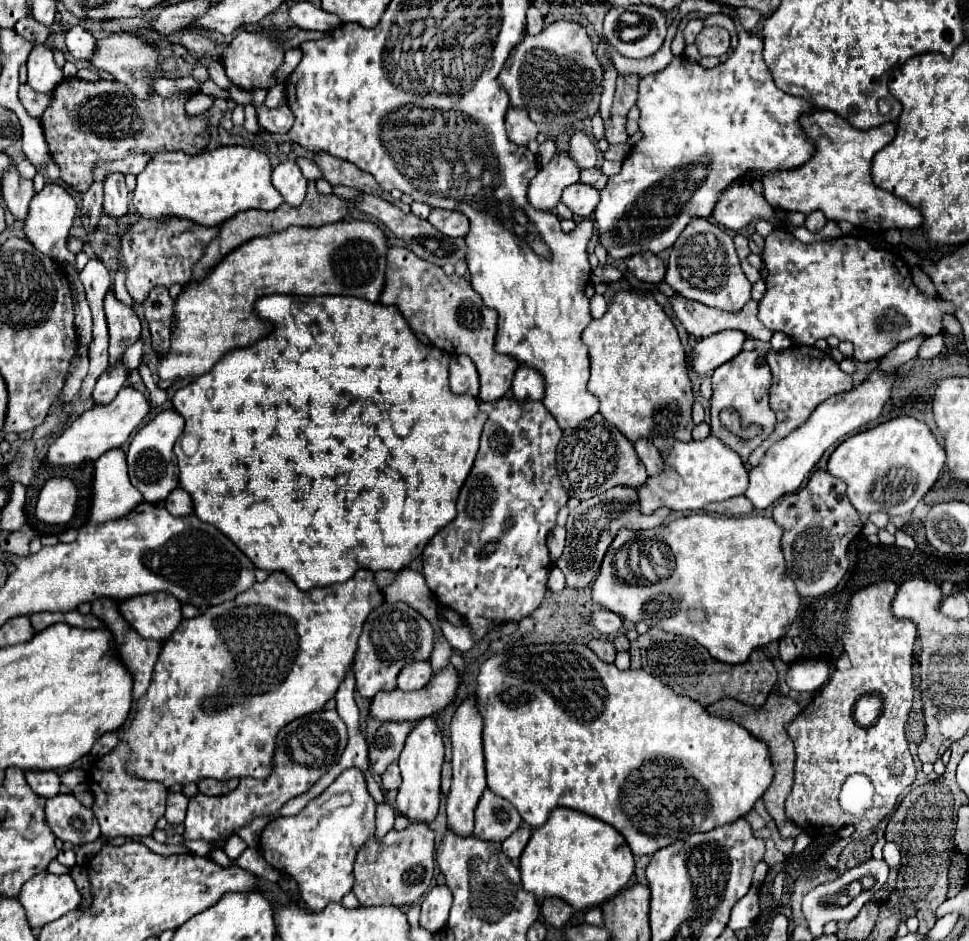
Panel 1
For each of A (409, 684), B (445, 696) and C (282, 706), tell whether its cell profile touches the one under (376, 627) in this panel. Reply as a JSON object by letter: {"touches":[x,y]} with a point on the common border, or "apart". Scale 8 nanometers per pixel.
{"A":{"touches":[405,666]},"B":{"touches":[382,690]},"C":{"touches":[361,632]}}

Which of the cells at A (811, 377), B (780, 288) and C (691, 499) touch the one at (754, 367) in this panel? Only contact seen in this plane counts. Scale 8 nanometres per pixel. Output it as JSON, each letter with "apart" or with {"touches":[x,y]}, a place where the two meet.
{"A":{"touches":[769,406]},"B":"apart","C":{"touches":[719,440]}}

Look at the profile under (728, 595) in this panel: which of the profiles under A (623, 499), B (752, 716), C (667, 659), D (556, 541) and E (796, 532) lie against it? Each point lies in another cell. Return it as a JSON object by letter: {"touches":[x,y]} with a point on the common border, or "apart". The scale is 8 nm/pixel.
{"A":{"touches":[609,546]},"B":"apart","C":{"touches":[705,646]},"D":"apart","E":{"touches":[784,558]}}

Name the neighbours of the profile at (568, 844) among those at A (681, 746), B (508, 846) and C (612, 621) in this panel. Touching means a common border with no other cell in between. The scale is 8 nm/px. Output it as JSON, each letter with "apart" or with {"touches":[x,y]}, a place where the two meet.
{"A":{"touches":[595,818]},"B":{"touches":[526,844]},"C":"apart"}

